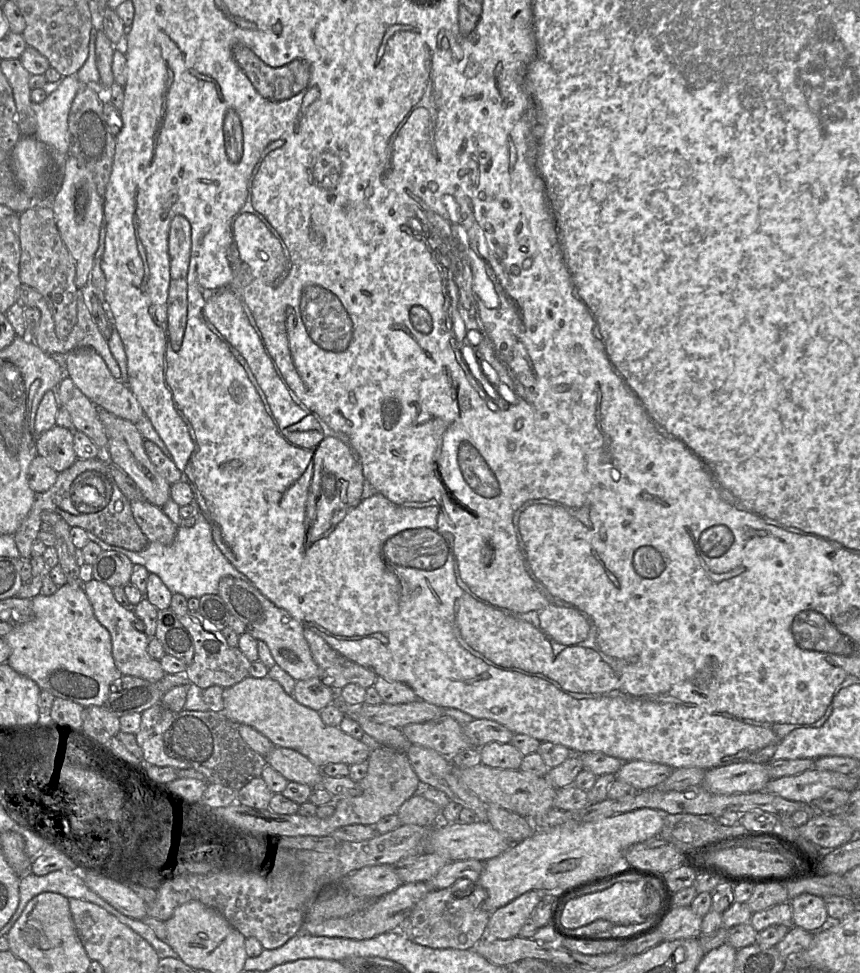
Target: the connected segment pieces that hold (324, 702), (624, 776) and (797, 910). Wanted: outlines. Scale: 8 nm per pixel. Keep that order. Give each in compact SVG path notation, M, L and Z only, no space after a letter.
M319 678L298 680L292 697L301 705L320 712L333 702L336 691Z
M643 760L624 761L615 779L626 782L638 791L654 788L666 780L674 769L668 765Z
M803 893L789 901L792 909L793 926L809 932L818 932L831 922L824 899L820 896Z

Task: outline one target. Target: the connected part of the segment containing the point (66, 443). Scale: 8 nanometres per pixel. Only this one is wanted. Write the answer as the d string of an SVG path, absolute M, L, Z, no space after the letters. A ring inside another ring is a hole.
M60 426L40 434L37 440L37 454L60 473L71 467L78 459L74 450L74 429Z

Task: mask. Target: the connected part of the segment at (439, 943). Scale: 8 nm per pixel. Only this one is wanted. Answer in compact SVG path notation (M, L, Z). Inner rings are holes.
M470 880L449 888L431 890L401 922L398 931L410 941L435 949L471 949L486 934L491 912L484 909L486 890Z

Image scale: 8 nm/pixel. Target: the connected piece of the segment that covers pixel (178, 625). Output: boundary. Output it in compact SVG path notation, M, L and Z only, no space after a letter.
M172 609L158 611L155 638L162 644L166 654L189 666L194 657L193 639Z

